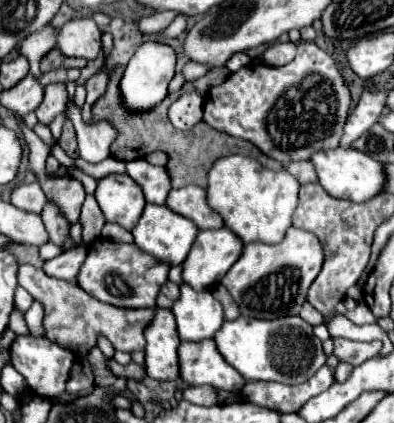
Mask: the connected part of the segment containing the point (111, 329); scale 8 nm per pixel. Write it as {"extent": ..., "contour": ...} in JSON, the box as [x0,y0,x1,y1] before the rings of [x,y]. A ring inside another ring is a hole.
{"extent":[18,264,154,356],"contour":[[[20,264],[18,268],[18,284],[23,287],[34,300],[39,301],[44,306],[44,338],[58,342],[60,346],[70,348],[72,352],[78,352],[78,356],[84,356],[90,346],[96,346],[96,336],[104,334],[110,340],[114,350],[122,352],[132,352],[132,350],[142,350],[144,340],[142,340],[142,328],[150,322],[150,316],[154,316],[152,308],[142,308],[142,310],[126,310],[118,306],[104,304],[90,294],[86,294],[78,284],[50,278],[44,274],[44,270],[34,268],[30,264]]]}

